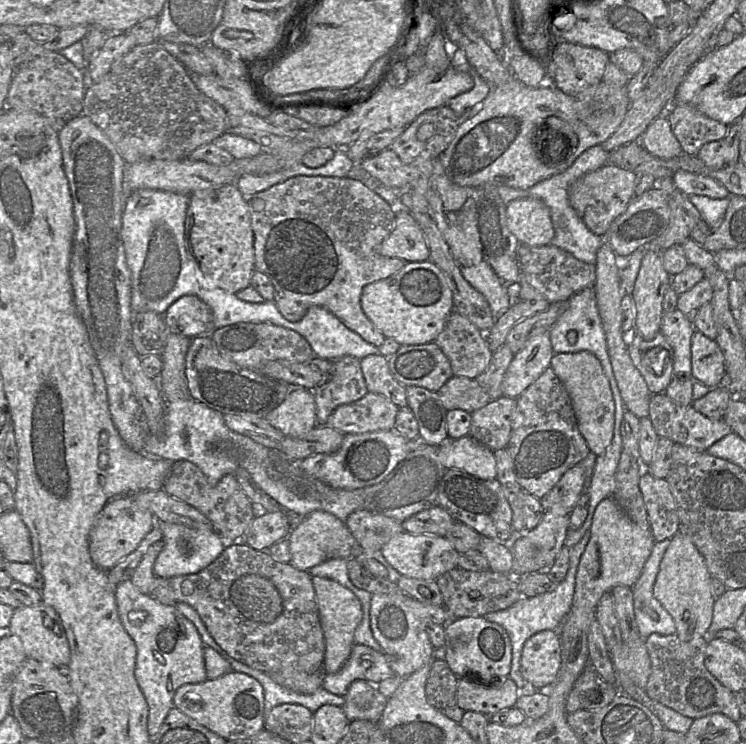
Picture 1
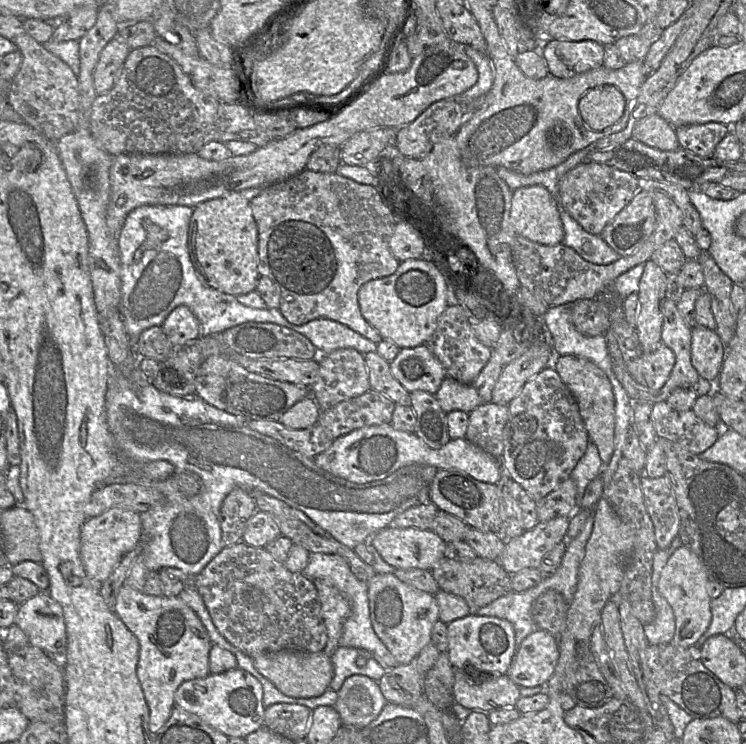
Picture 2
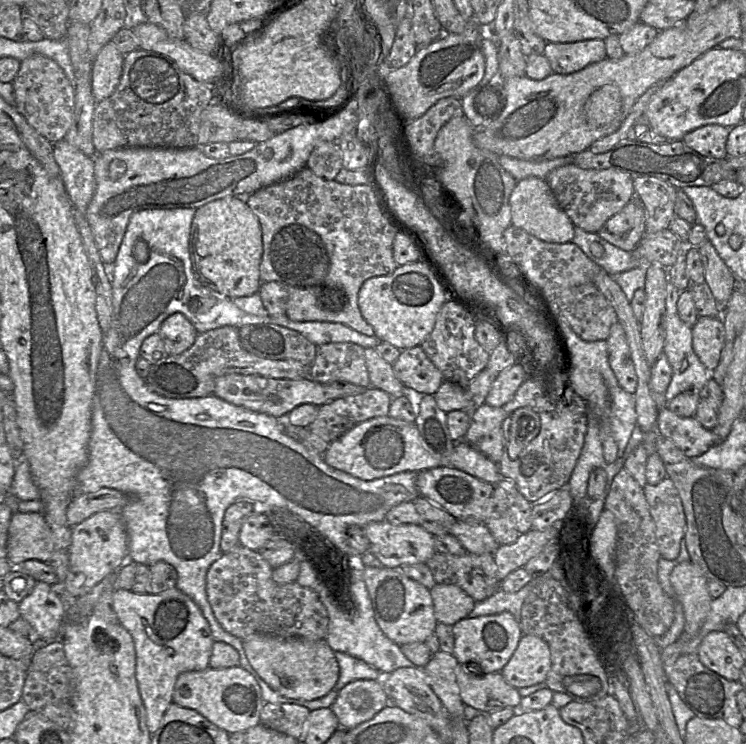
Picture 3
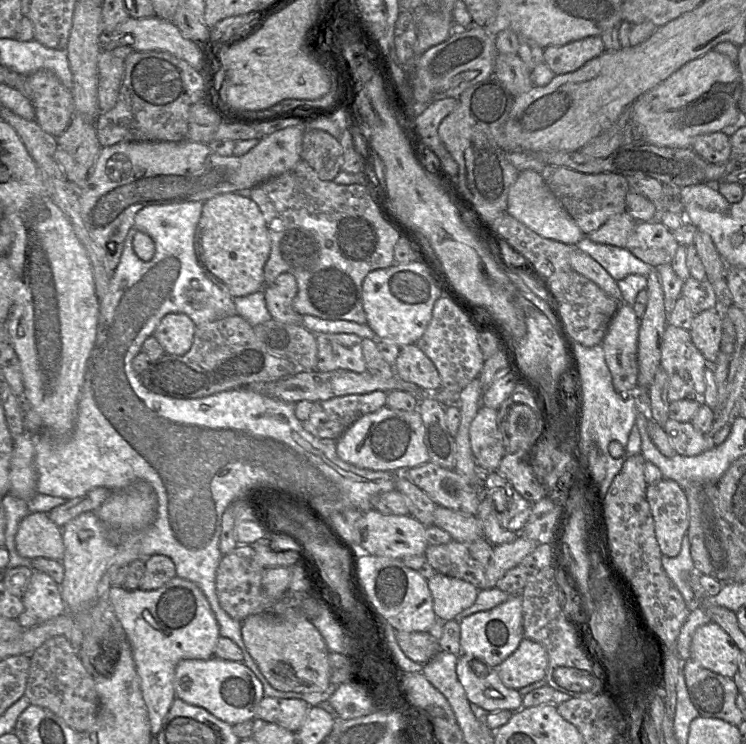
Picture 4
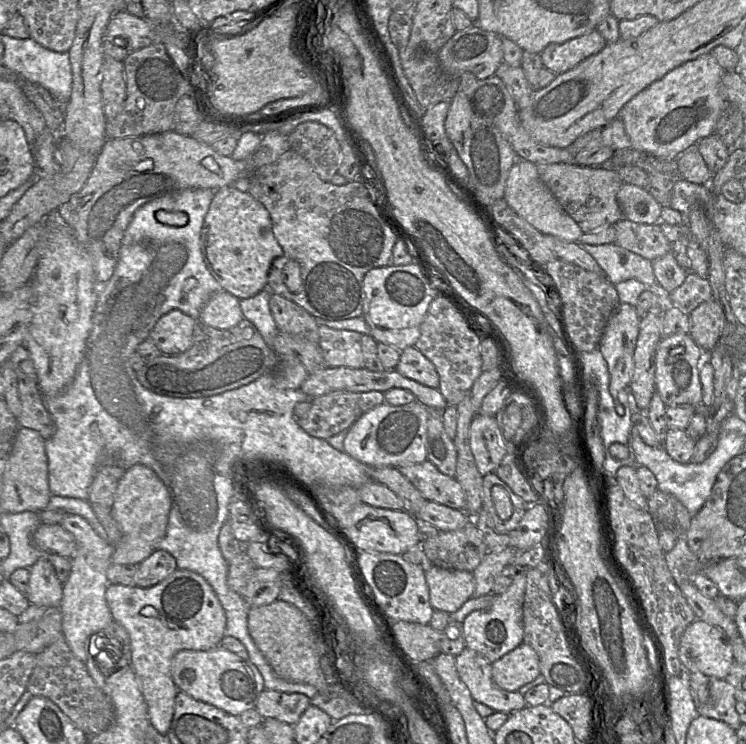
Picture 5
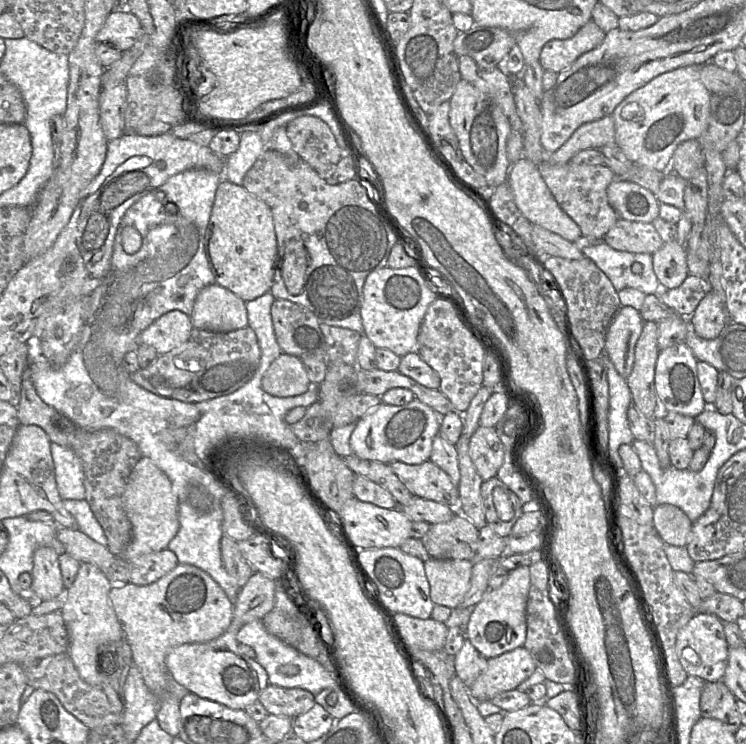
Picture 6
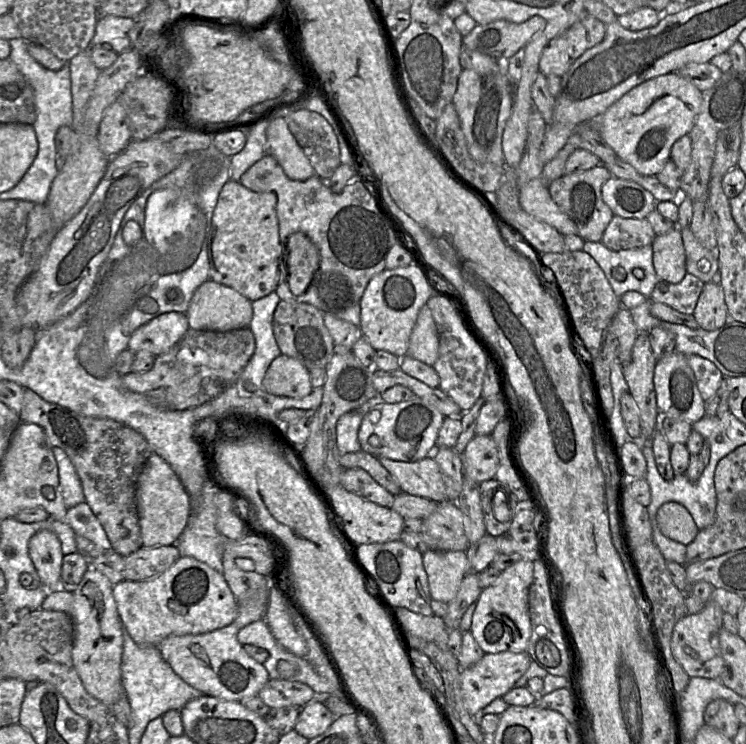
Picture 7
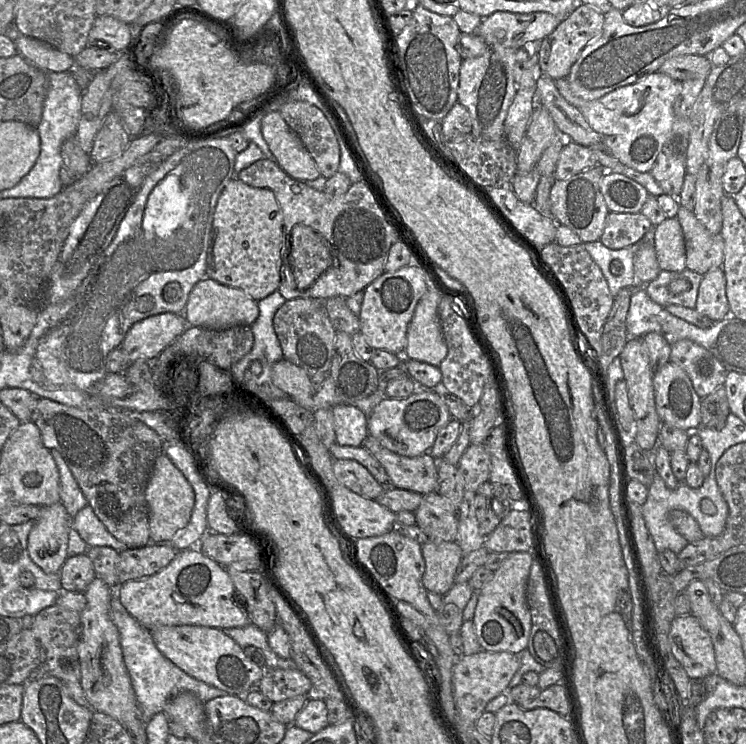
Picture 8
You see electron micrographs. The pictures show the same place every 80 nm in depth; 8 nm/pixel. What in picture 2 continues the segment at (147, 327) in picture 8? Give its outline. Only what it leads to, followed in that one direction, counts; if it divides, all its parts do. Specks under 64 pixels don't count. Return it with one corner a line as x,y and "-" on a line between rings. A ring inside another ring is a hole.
185,305
173,309
162,328
175,348
195,342
201,336
197,318

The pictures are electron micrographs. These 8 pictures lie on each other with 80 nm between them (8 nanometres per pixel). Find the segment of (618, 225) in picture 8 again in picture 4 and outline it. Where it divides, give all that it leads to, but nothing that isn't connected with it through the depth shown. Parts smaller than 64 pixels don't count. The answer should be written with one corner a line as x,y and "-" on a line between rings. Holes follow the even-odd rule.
637,222
626,245
634,256
653,268
671,264
679,243
661,222

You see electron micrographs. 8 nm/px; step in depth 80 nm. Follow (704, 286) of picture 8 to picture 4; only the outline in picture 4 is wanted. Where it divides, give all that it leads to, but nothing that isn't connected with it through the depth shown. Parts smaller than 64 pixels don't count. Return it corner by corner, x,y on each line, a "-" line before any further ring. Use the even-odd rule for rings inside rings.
720,308
696,314
690,328
692,341
709,365
714,365
719,354
723,334
723,311

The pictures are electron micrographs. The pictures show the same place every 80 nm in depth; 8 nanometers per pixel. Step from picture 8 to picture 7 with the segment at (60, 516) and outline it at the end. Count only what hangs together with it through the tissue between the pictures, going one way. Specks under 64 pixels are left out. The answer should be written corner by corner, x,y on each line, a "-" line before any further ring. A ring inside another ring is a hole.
40,530
28,543
29,556
40,577
41,586
48,591
61,588
61,569
64,554
58,536
50,530

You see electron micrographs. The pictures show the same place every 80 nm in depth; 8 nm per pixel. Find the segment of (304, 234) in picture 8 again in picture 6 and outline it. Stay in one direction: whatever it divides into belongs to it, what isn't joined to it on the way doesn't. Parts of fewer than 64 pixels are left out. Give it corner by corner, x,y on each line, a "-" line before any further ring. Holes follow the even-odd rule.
290,239
282,264
282,278
290,294
298,295
303,290
307,267
308,254
302,240

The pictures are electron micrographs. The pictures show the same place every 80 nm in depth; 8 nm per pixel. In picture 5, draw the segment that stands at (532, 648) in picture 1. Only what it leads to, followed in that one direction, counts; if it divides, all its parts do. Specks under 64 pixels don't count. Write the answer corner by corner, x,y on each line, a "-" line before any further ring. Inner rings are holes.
522,643
492,663
493,681
502,689
516,692
540,675
539,657
527,644

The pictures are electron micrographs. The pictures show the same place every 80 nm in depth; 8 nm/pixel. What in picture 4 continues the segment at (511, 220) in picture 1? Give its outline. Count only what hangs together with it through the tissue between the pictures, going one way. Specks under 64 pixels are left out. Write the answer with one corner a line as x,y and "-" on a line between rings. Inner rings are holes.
533,170
519,172
508,193
507,213
541,237
566,245
577,245
584,236
573,218
550,191
540,173

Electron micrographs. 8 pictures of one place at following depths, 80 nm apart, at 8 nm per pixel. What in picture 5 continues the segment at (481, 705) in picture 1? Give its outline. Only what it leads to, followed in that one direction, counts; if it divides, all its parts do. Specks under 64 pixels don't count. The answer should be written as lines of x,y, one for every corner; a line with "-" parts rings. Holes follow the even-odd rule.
466,647
456,656
456,668
474,701
504,713
513,713
527,706
519,691
506,691
493,681
492,663
482,654

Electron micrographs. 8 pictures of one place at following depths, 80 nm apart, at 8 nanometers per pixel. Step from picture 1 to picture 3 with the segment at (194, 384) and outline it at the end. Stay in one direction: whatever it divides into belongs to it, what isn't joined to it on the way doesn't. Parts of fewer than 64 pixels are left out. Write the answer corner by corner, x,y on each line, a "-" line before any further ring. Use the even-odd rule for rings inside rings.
228,374
216,379
213,395
256,413
285,419
292,409
301,404
308,403
320,407
341,397
360,394
365,389
347,382
321,384
309,377
302,379
274,379
256,374

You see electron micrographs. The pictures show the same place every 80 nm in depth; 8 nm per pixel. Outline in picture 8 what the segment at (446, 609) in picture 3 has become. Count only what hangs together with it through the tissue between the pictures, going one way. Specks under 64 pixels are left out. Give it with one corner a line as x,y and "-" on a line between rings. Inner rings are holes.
431,542
421,546
425,561
422,578
425,589
444,596
455,585
454,577
463,559
463,551
456,542

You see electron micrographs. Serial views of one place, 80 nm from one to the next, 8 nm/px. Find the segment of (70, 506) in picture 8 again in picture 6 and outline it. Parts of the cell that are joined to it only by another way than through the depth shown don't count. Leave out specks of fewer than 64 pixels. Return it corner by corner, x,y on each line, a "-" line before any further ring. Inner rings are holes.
52,442
57,490
62,499
83,500
86,497
84,471
79,457
68,447

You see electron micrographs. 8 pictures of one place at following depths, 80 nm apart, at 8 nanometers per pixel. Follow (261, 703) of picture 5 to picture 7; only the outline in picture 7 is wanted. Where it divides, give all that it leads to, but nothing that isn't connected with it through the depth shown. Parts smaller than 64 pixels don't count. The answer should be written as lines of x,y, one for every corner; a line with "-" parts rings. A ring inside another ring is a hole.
269,679
258,696
270,708
304,706
315,700
315,692
308,685
276,679

